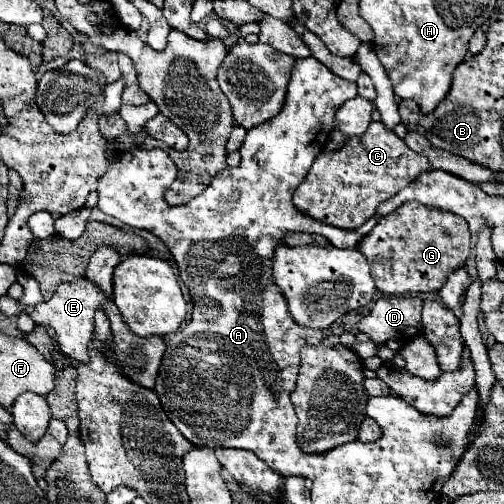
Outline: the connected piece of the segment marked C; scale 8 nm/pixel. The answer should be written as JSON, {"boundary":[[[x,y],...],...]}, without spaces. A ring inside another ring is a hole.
{"boundary":[[[370,122],[364,136],[350,138],[344,142],[342,148],[338,148],[334,152],[322,150],[316,156],[308,176],[302,180],[302,184],[294,192],[294,206],[302,214],[306,214],[314,220],[328,222],[330,226],[344,228],[344,230],[356,230],[368,218],[372,218],[376,214],[378,204],[390,200],[394,194],[398,194],[402,188],[406,188],[414,178],[418,178],[426,170],[432,170],[432,166],[422,154],[416,154],[414,150],[410,150],[402,138],[398,138],[390,130],[384,130],[384,126],[380,122]]]}

